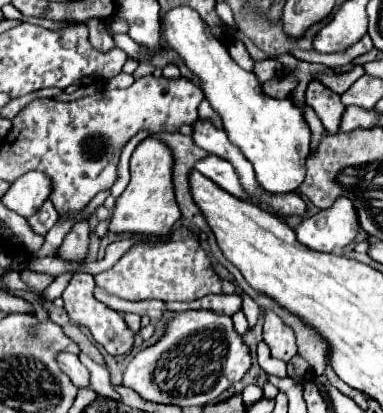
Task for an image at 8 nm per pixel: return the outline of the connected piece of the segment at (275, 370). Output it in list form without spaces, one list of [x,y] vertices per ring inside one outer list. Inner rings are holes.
[[[264,341],[258,343],[258,365],[268,373],[268,375],[274,375],[274,377],[288,377],[286,375],[286,363],[280,361],[280,359],[274,359],[270,355],[270,349]]]

